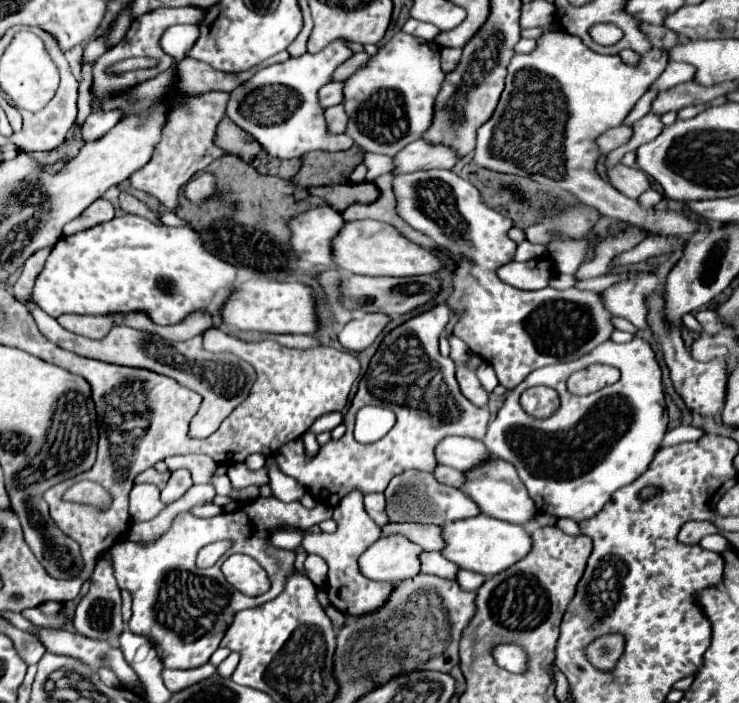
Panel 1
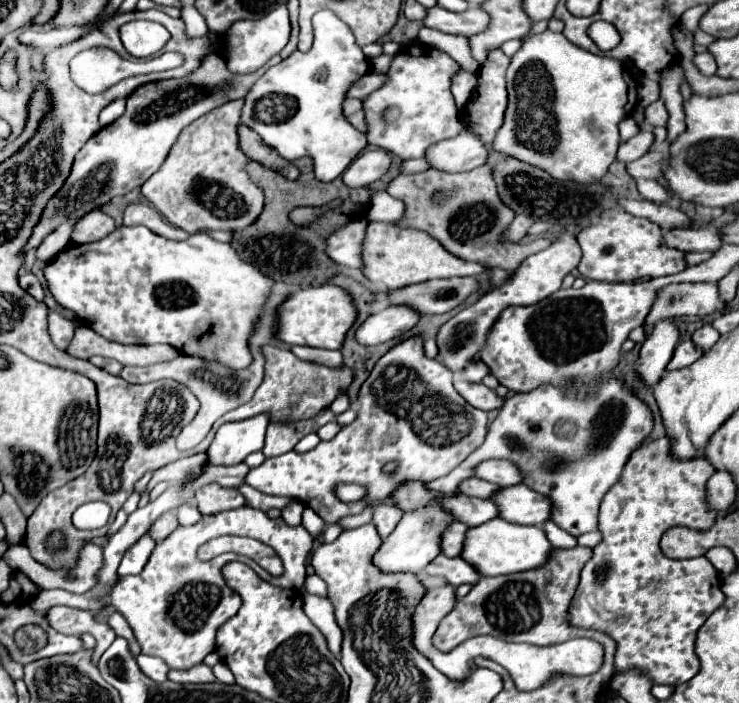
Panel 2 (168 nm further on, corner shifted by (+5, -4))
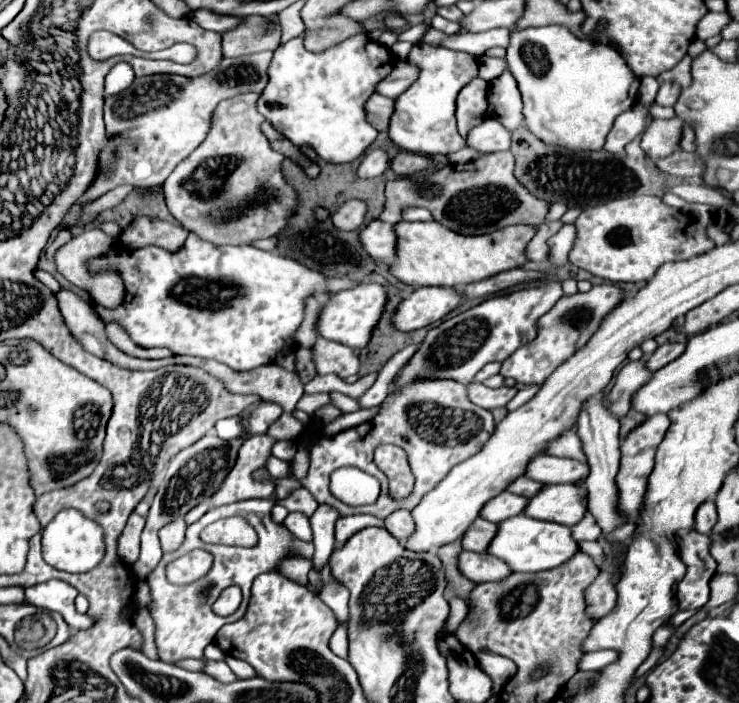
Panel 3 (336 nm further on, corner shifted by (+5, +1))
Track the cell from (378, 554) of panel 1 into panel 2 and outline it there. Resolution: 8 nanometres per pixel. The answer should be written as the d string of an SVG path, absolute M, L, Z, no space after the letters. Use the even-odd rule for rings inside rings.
M431 501L427 503L427 507L421 507L419 511L411 511L405 513L403 519L399 521L399 525L395 527L395 531L383 541L383 545L379 547L379 551L375 553L375 565L381 571L423 571L427 567L427 563L431 563L431 559L435 559L441 551L439 551L439 535L443 535L443 527L447 527L447 523L453 523L455 517L451 513L447 513L439 501Z

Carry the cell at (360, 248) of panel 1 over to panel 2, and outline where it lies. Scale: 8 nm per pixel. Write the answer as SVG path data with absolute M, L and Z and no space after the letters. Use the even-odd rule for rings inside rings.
M369 223L363 243L363 259L365 259L363 267L365 277L375 285L385 285L387 289L401 289L429 279L481 275L487 271L487 267L481 263L463 261L447 253L447 249L425 231L413 227L399 227L391 223Z

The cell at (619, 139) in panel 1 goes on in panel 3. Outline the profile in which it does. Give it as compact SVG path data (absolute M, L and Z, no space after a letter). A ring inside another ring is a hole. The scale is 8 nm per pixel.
M671 118L671 120L653 120L651 126L643 132L641 148L643 152L651 158L665 158L671 152L679 150L679 140L681 140L681 130L683 130L683 120L681 118Z

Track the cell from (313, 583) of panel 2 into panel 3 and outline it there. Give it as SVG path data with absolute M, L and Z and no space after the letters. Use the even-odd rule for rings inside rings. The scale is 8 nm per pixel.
M331 580L321 586L319 600L335 612L339 622L347 622L347 598L349 598L349 590L341 582Z

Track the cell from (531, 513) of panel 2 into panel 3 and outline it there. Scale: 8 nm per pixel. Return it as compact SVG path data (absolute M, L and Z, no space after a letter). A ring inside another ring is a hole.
M545 484L529 498L523 514L537 520L573 526L587 510L587 490L575 484Z

